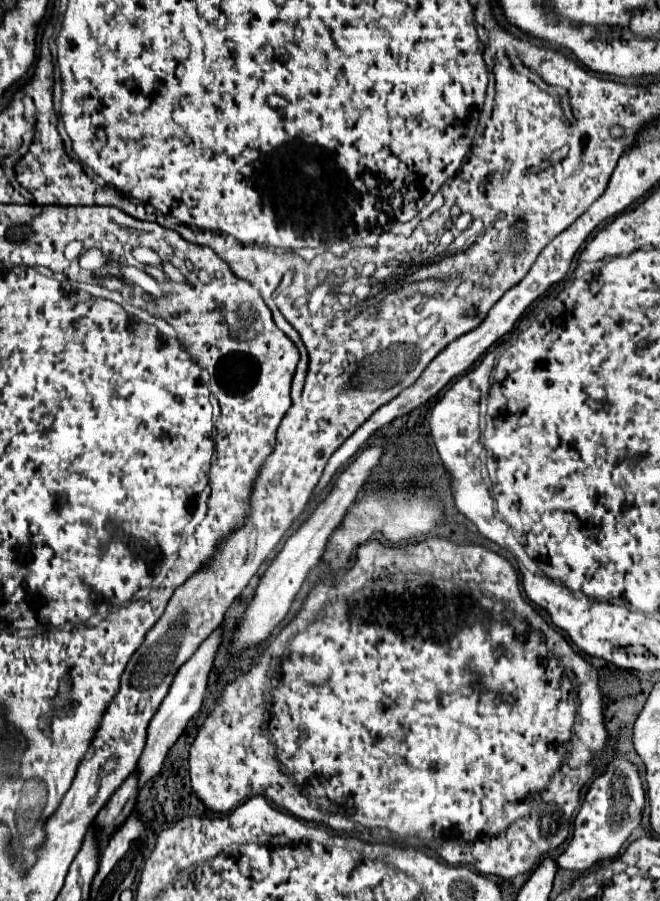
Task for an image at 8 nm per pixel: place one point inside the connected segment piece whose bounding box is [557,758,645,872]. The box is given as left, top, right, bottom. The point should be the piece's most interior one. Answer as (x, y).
(611, 810)

